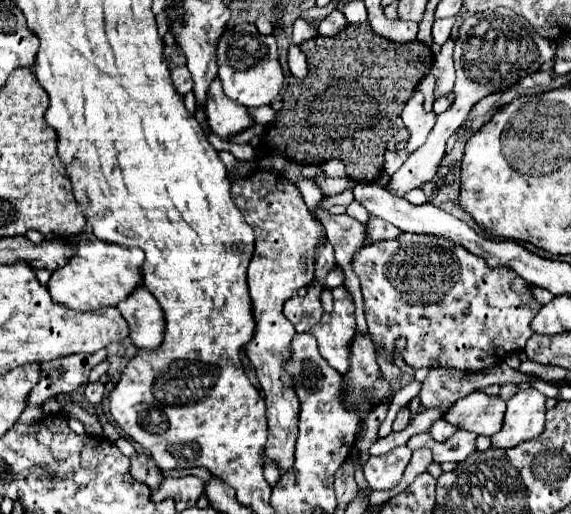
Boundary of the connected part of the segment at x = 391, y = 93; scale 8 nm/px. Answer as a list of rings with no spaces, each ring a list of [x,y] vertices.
[[[369,23],[347,25],[335,37],[313,37],[299,45],[307,57],[307,77],[287,79],[283,109],[277,113],[277,121],[267,127],[263,145],[277,151],[299,165],[321,165],[329,159],[341,159],[345,163],[347,175],[359,183],[375,181],[383,171],[383,153],[395,133],[405,131],[401,121],[401,109],[409,101],[411,93],[417,89],[419,81],[429,73],[433,65],[431,49],[421,41],[393,43],[375,35]]]

